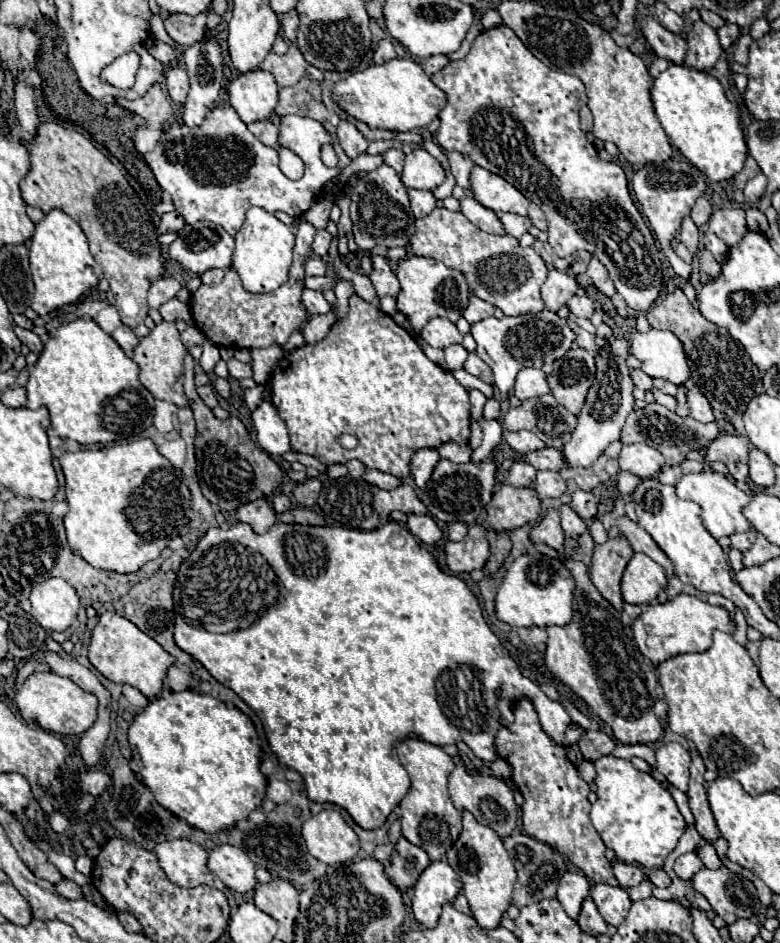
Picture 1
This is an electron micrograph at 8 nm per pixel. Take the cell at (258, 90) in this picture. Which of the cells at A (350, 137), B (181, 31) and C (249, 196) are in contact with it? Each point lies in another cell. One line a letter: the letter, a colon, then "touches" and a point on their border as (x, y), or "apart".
A: apart
B: apart
C: touches (236, 112)

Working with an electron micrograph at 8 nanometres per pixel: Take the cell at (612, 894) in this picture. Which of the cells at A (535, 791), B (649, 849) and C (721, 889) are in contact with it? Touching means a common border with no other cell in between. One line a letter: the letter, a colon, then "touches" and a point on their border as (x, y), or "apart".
A: touches (604, 882)
B: apart
C: apart

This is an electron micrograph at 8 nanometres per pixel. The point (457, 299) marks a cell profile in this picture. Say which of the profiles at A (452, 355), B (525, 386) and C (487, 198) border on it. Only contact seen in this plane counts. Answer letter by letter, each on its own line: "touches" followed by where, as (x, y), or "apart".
A: apart
B: apart
C: apart

